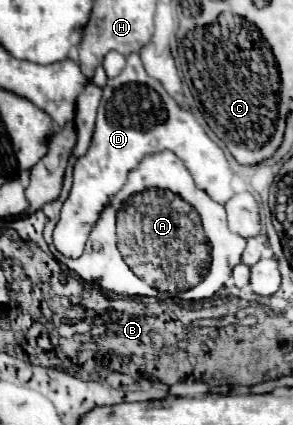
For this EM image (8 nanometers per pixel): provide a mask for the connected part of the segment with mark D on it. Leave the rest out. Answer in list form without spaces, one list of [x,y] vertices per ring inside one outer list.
[[[130,54],[124,70],[116,78],[110,78],[104,86],[94,138],[88,152],[76,160],[74,186],[62,206],[60,222],[54,228],[54,246],[64,256],[78,258],[100,212],[108,208],[116,192],[120,192],[126,184],[128,172],[136,168],[144,156],[152,156],[162,150],[172,150],[178,158],[182,158],[184,164],[188,164],[196,184],[206,190],[212,200],[226,204],[232,198],[234,174],[222,148],[208,138],[192,112],[180,108],[176,100],[166,94],[160,82],[146,74],[140,56]]]

